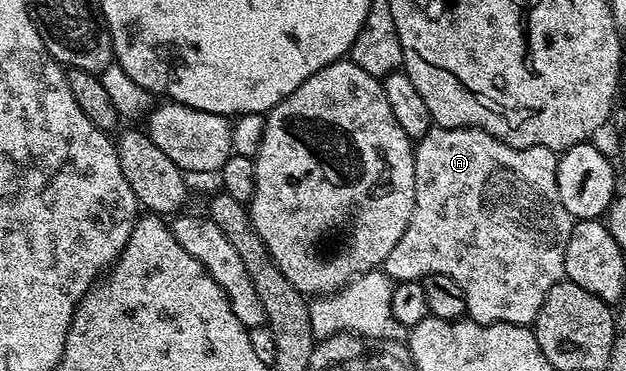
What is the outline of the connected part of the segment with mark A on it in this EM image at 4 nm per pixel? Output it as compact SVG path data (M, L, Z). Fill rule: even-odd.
M432 126L423 139L414 144L415 149L415 208L413 217L393 253L383 262L382 270L395 281L421 281L426 275L445 273L445 277L453 277L457 285L461 285L461 293L465 293L467 315L475 323L521 323L534 324L537 313L553 285L563 278L565 269L565 249L569 245L573 220L571 214L561 205L561 193L557 193L557 165L559 160L556 152L544 147L511 147L501 142L488 131L479 127L436 127Z

